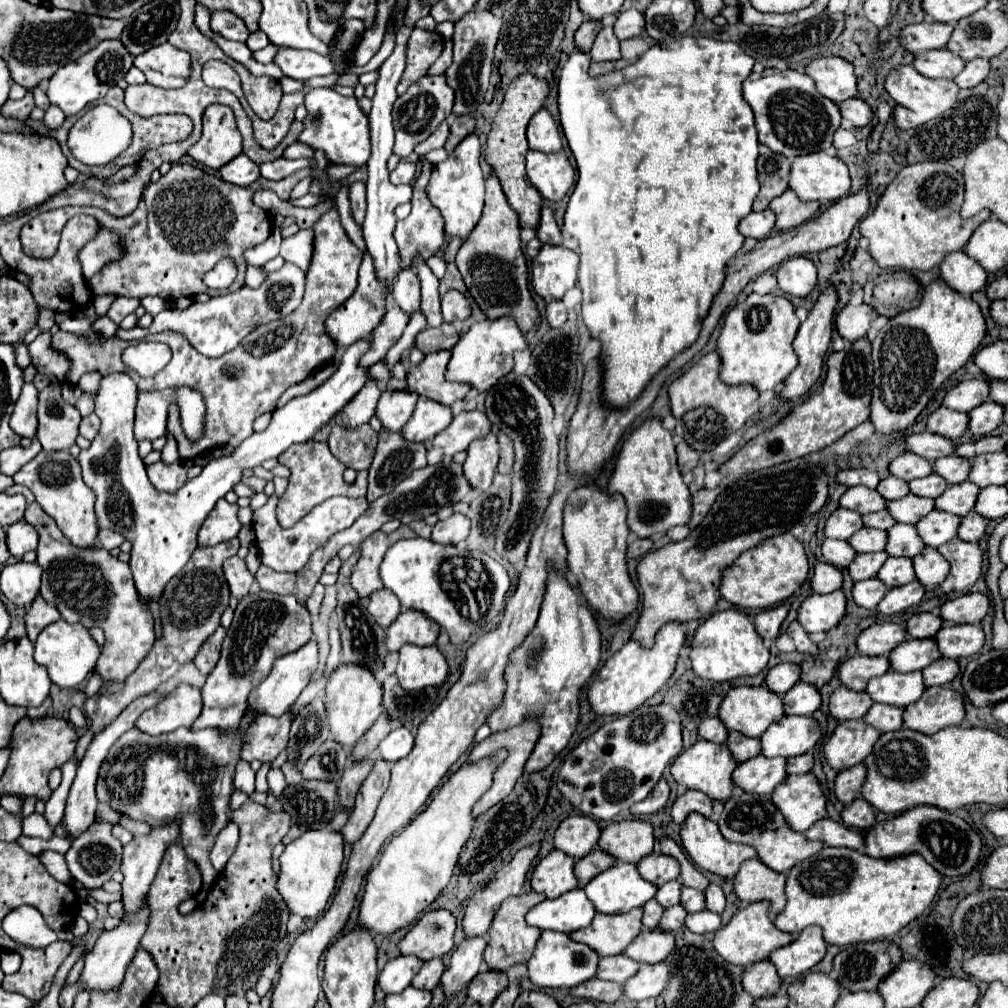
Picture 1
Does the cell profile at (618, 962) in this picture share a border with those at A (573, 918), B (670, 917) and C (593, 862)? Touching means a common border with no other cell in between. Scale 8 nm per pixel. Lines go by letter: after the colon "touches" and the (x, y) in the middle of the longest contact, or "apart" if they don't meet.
A: apart
B: apart
C: apart

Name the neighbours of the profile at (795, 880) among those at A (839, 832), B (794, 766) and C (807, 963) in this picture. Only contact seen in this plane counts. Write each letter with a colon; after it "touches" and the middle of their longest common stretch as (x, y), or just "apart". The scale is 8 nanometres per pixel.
A: touches (844, 847)
B: apart
C: touches (815, 926)

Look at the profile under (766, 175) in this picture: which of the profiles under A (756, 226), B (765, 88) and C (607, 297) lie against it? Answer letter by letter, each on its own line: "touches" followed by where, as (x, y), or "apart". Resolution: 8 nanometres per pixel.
A: touches (760, 210)
B: touches (782, 154)
C: touches (758, 182)

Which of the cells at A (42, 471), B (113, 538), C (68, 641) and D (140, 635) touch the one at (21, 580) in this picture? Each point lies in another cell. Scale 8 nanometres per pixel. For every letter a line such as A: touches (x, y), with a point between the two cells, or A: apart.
A: apart
B: apart
C: apart
D: touches (41, 576)

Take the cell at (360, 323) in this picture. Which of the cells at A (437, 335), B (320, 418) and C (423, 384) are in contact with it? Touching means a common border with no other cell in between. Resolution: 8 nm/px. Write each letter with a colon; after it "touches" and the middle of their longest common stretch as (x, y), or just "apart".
A: apart
B: touches (358, 340)
C: apart

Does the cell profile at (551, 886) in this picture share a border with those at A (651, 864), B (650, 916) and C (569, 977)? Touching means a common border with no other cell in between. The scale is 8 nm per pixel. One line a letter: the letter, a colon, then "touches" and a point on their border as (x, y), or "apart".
A: apart
B: apart
C: apart

